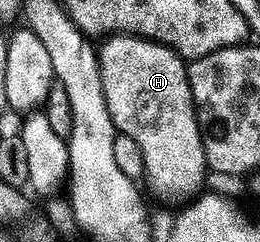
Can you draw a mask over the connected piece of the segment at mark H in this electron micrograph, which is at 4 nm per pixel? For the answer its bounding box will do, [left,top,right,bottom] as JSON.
[98,36,209,201]

